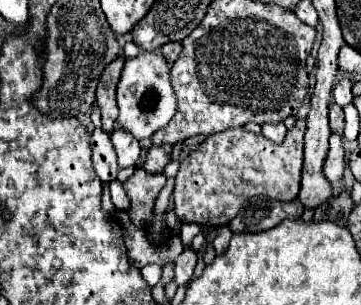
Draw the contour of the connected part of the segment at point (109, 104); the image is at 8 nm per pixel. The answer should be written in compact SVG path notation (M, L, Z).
M116 58L106 66L106 70L100 76L98 88L96 88L96 102L102 112L102 130L112 132L116 118L118 118L118 106L116 106L116 84L120 78L124 66L124 58Z

